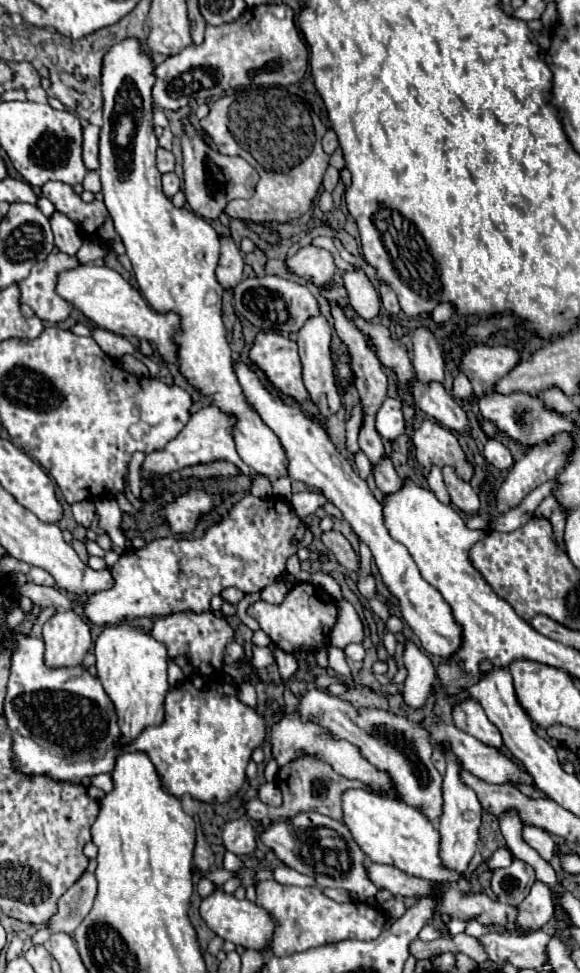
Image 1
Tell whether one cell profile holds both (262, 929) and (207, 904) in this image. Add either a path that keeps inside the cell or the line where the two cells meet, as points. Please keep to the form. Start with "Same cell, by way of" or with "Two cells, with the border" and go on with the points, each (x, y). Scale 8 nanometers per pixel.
Same cell, by way of (255, 923), (227, 906)

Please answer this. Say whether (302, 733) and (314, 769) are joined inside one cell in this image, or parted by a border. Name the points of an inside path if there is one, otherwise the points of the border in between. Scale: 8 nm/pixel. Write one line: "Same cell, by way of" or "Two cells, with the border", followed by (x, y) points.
Two cells, with the border (279, 767), (291, 763), (300, 754), (314, 755), (317, 759), (331, 764), (332, 768), (339, 775), (353, 779)

